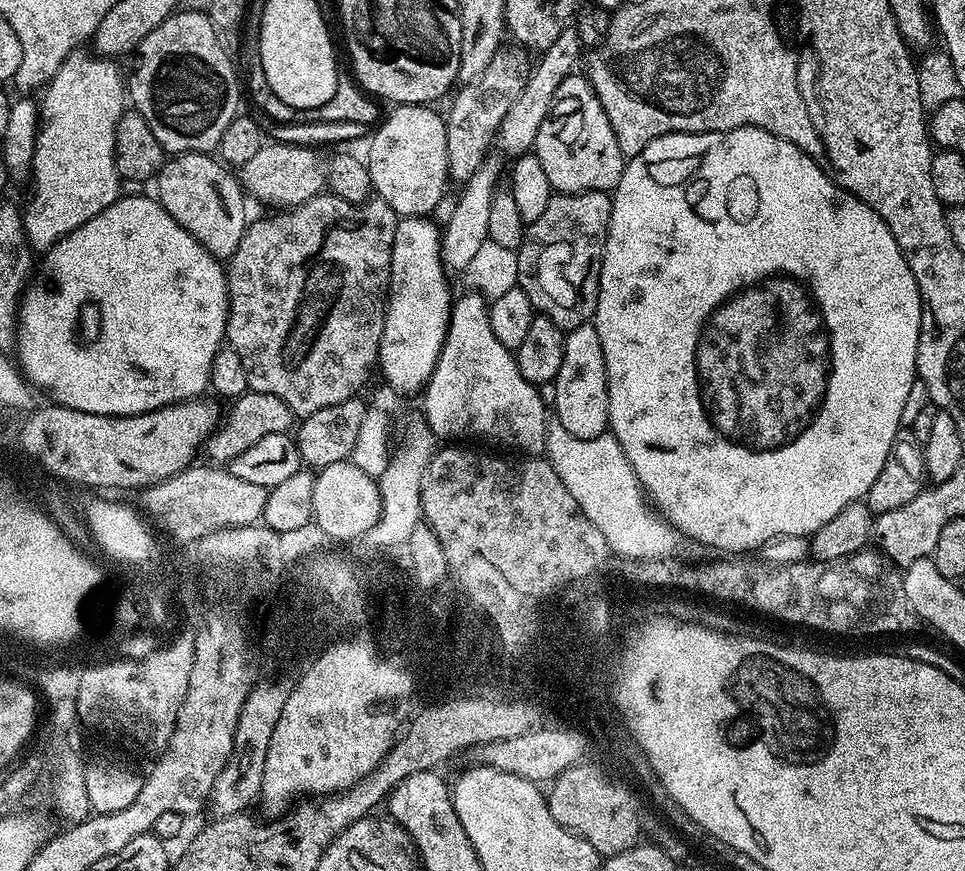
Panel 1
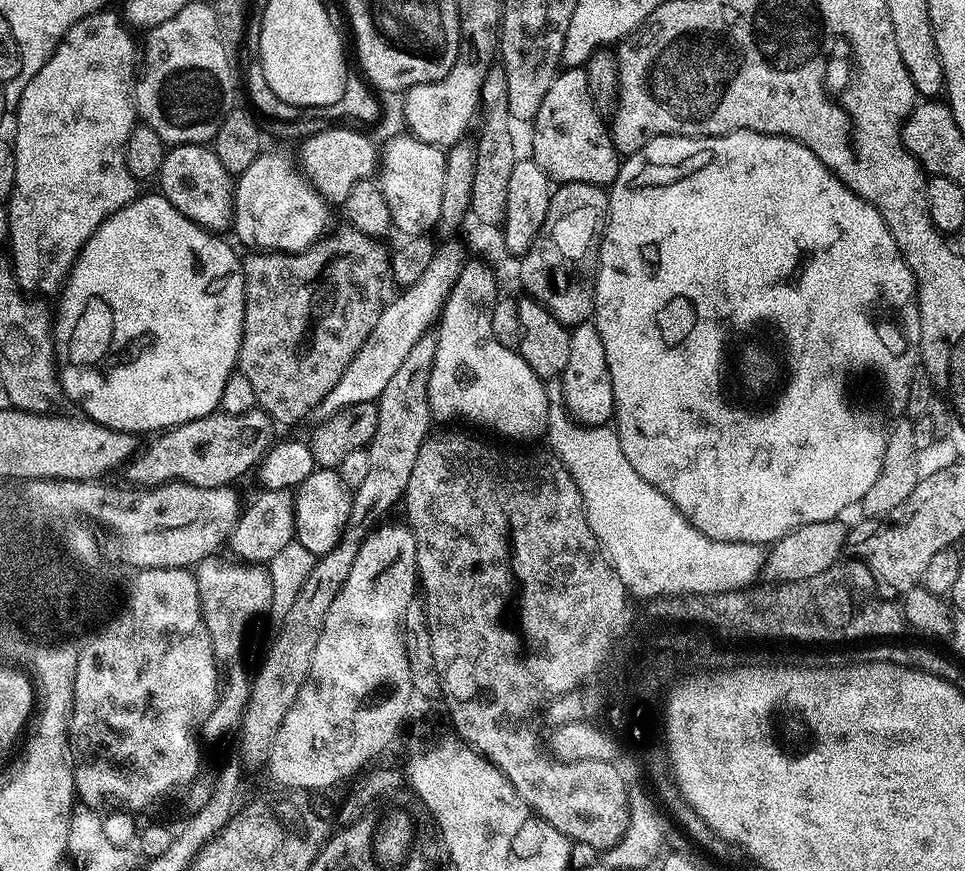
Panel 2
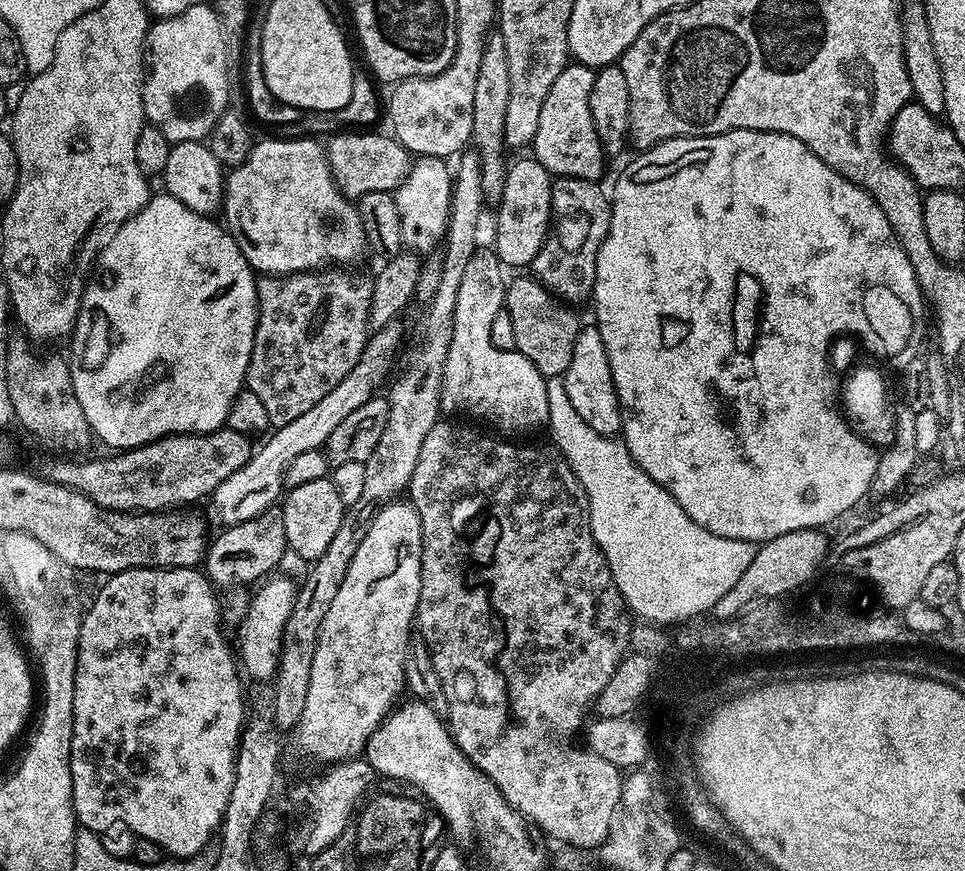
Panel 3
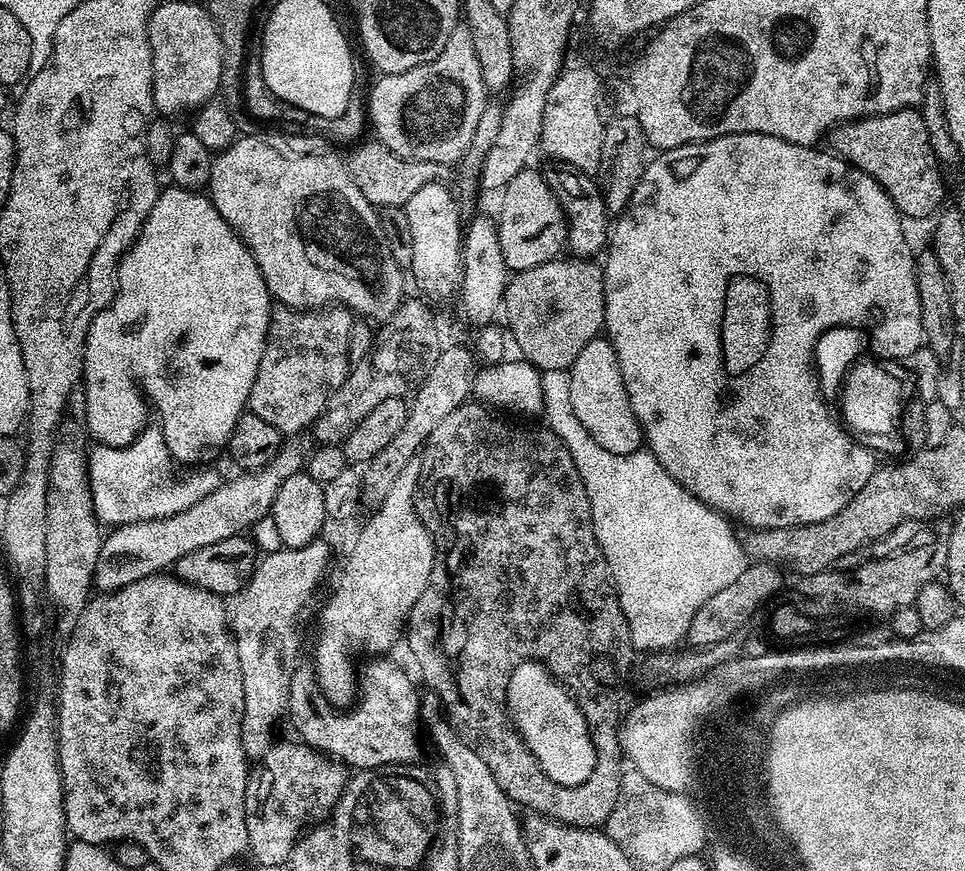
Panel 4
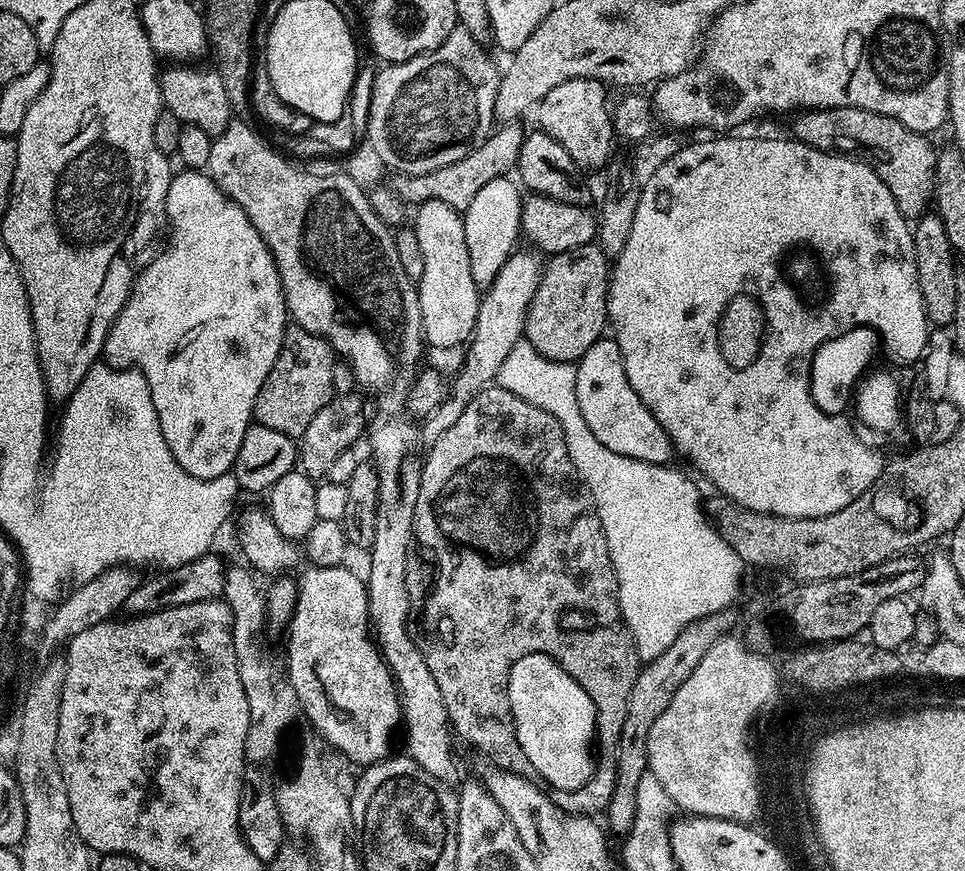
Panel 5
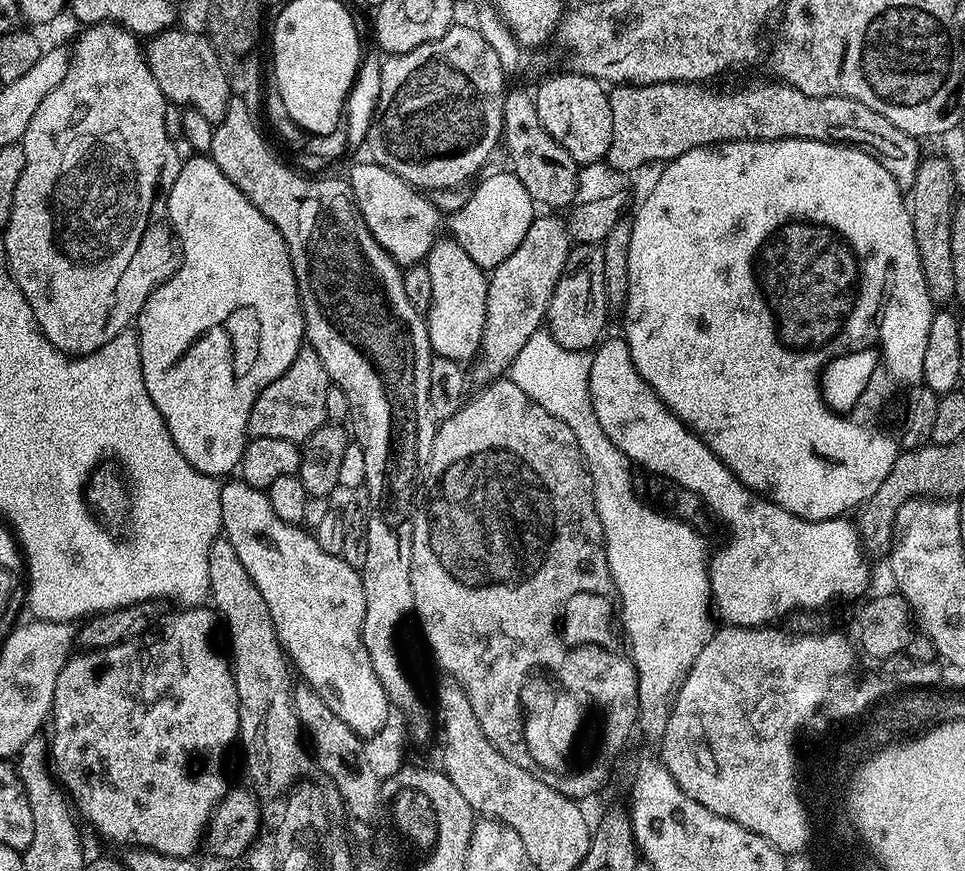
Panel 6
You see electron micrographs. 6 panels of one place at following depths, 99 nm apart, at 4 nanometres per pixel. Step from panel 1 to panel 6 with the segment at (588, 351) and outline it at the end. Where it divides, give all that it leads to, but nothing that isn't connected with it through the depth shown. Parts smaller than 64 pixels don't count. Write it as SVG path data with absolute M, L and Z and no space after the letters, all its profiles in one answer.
M609 335L607 338L601 339L598 347L591 353L592 361L590 362L590 402L594 410L594 418L598 418L598 426L602 426L602 434L606 434L609 442L616 447L633 465L641 464L648 472L657 472L660 476L672 480L673 485L690 490L694 494L698 494L701 501L709 513L713 517L716 516L722 523L728 527L728 532L732 537L717 550L711 553L710 559L707 561L708 566L708 590L710 593L711 603L720 611L720 616L725 625L733 628L758 628L763 629L765 626L772 626L779 616L788 616L791 612L796 612L799 608L824 608L827 604L832 604L835 600L852 600L855 596L863 597L864 591L868 588L868 560L869 557L864 555L862 545L860 543L860 533L855 530L853 521L848 518L837 518L834 520L804 520L801 516L790 514L782 506L778 506L774 501L769 500L767 496L761 496L759 492L751 492L743 483L713 453L702 443L700 437L683 424L673 412L662 403L654 394L654 390L647 384L638 374L638 370L634 366L634 362L630 358L630 350L628 344L619 335Z

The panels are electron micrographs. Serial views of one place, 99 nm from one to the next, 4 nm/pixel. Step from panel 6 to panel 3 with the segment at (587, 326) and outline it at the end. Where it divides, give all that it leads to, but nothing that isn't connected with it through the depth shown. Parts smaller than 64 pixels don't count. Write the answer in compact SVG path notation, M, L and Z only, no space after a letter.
M531 275L517 276L520 277L513 284L511 281L507 285L503 307L514 326L515 351L534 362L534 366L544 377L563 376L570 366L570 358L574 358L574 342L578 342L582 321L572 313L575 311L565 301L545 290Z

